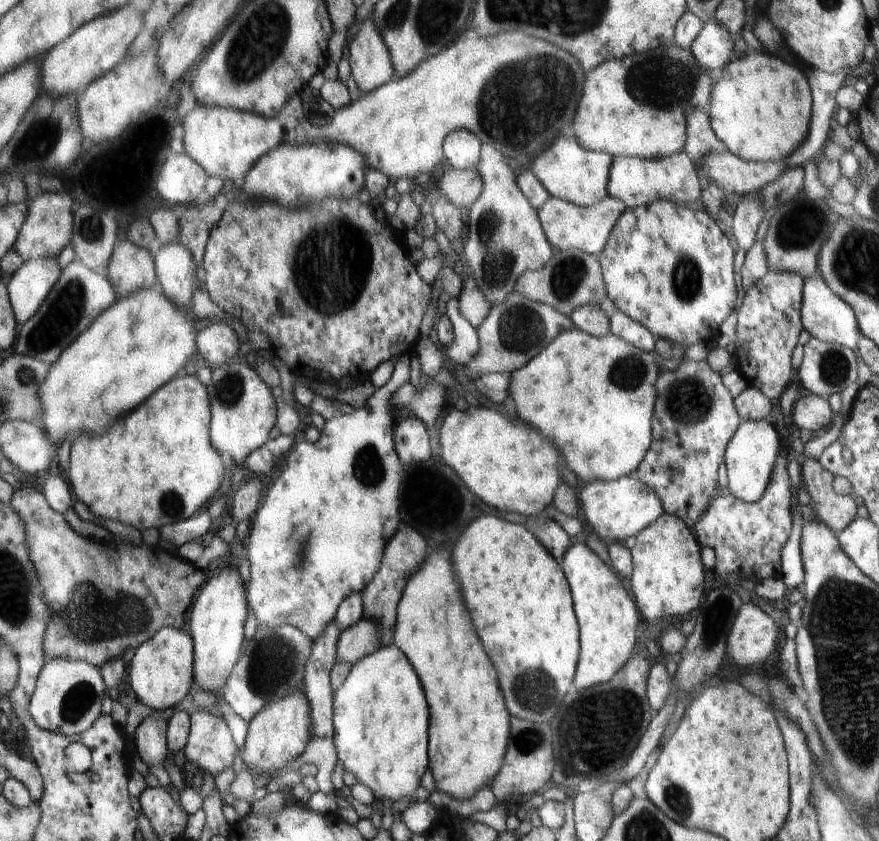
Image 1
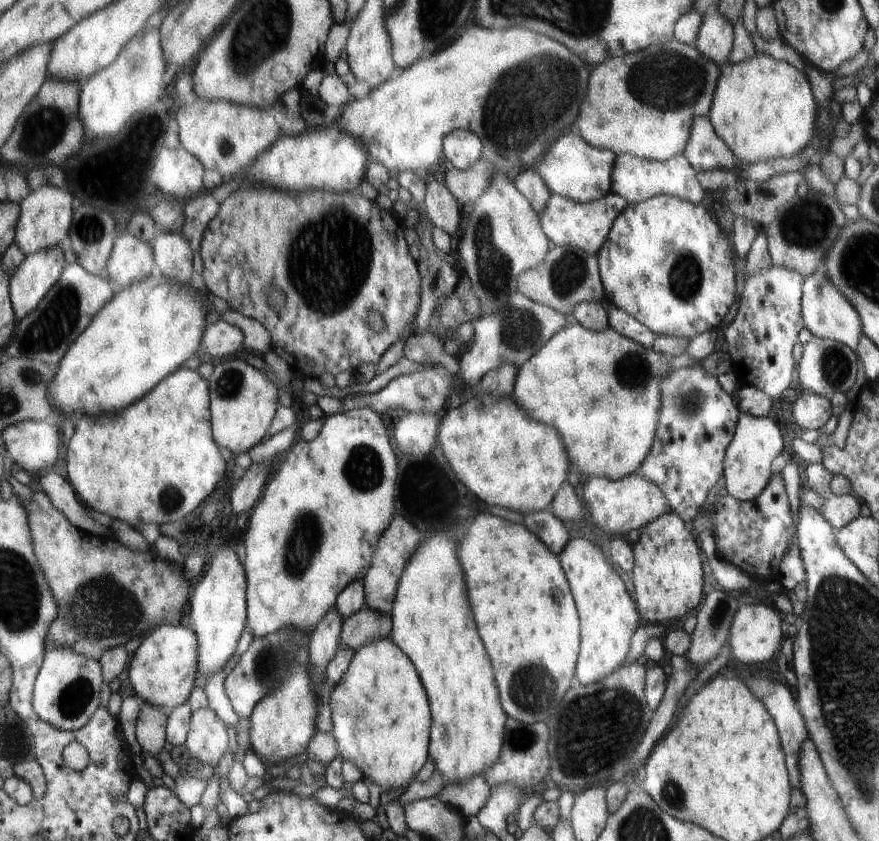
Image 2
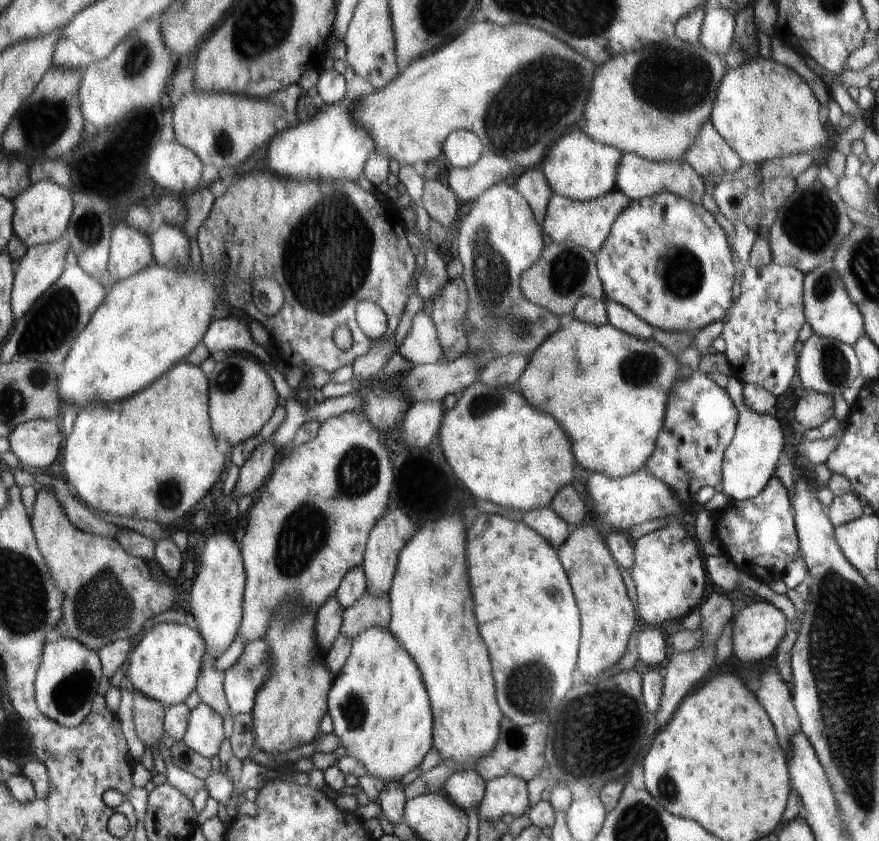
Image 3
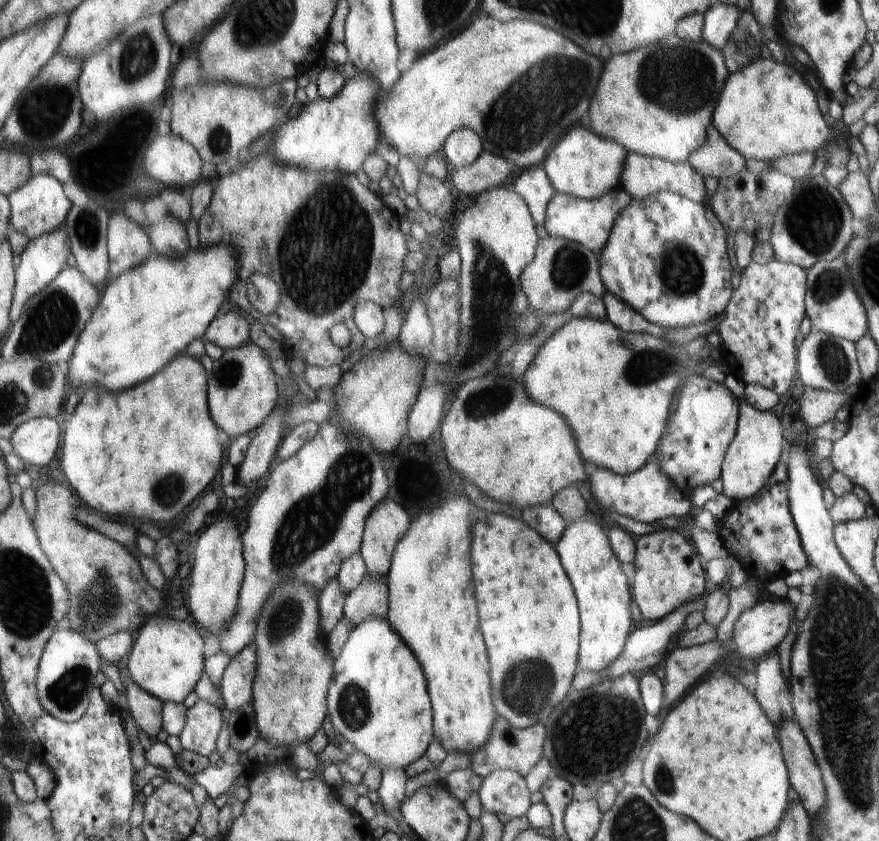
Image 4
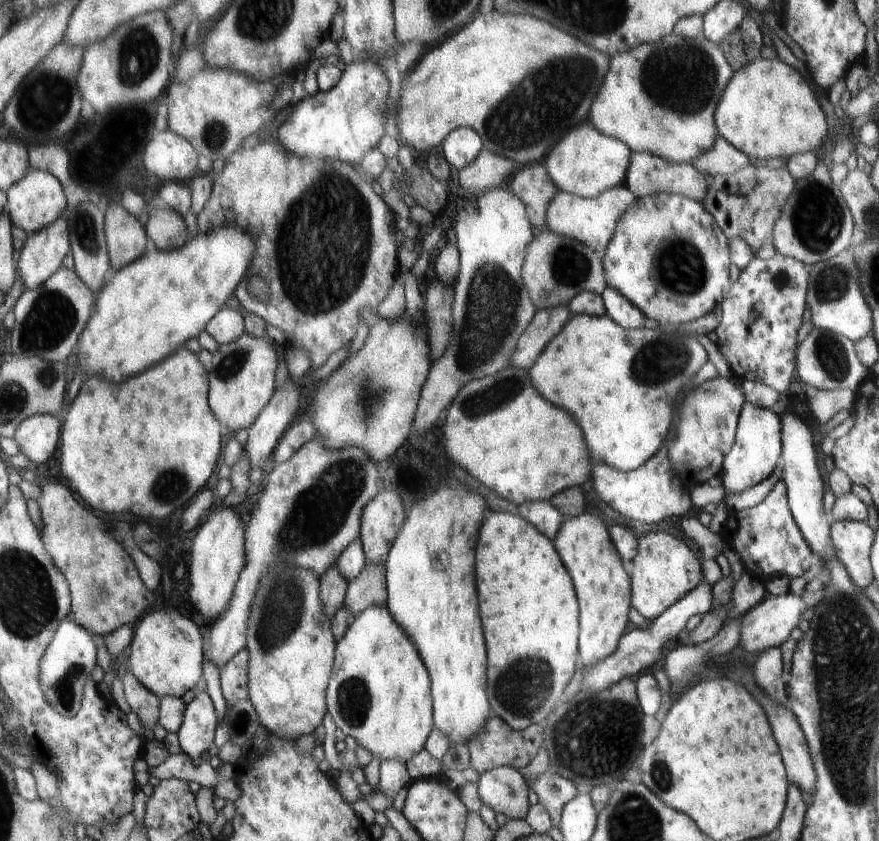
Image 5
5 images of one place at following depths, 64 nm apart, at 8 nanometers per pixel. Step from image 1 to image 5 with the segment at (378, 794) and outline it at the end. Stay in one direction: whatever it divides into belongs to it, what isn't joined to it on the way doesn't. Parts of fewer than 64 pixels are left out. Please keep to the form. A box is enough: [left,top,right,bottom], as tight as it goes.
[328,607,435,764]

